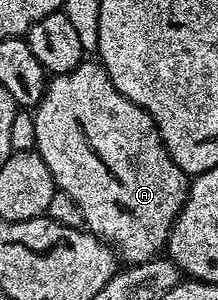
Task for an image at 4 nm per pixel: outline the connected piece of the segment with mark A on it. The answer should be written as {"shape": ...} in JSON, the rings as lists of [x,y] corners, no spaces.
{"shape":[[[82,61],[71,72],[56,74],[48,80],[43,99],[31,113],[35,125],[35,151],[43,159],[43,163],[47,163],[47,171],[51,171],[54,186],[60,192],[71,195],[71,199],[75,199],[75,203],[78,204],[81,212],[84,228],[100,237],[108,245],[113,246],[122,262],[138,265],[158,256],[168,246],[169,233],[177,222],[177,216],[181,213],[181,208],[185,205],[185,199],[189,195],[190,178],[182,173],[180,167],[175,163],[175,159],[171,159],[171,155],[159,135],[155,119],[151,119],[151,115],[147,115],[147,111],[143,111],[143,107],[131,103],[131,99],[127,99],[127,95],[119,92],[111,83],[110,76],[107,75],[100,62],[88,61]]]}

